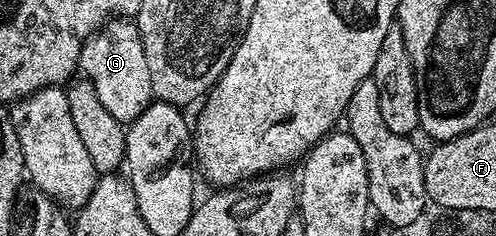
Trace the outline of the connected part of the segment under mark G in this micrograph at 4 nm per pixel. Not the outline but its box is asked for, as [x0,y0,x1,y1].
[79,17,154,125]

